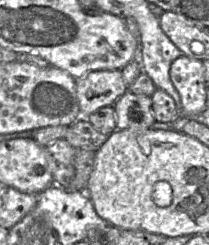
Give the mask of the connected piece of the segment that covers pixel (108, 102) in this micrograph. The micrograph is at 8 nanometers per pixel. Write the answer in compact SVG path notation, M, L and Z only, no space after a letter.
M122 70L93 71L77 79L81 116L89 116L104 106L112 106L129 90Z

